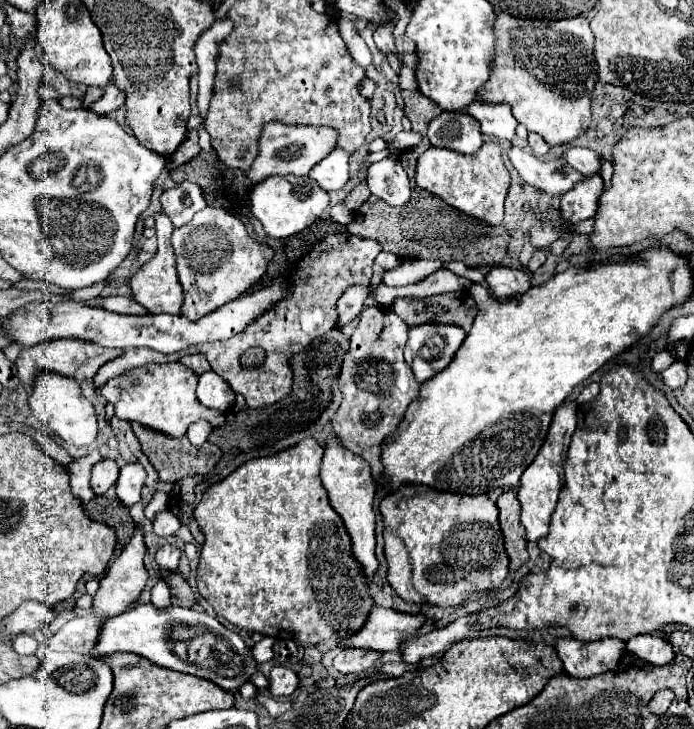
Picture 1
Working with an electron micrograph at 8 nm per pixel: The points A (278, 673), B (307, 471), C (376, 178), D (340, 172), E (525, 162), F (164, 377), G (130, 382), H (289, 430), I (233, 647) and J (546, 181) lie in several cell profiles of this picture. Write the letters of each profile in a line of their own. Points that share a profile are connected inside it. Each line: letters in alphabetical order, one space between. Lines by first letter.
A
B
C
D
E J
F G
H
I

